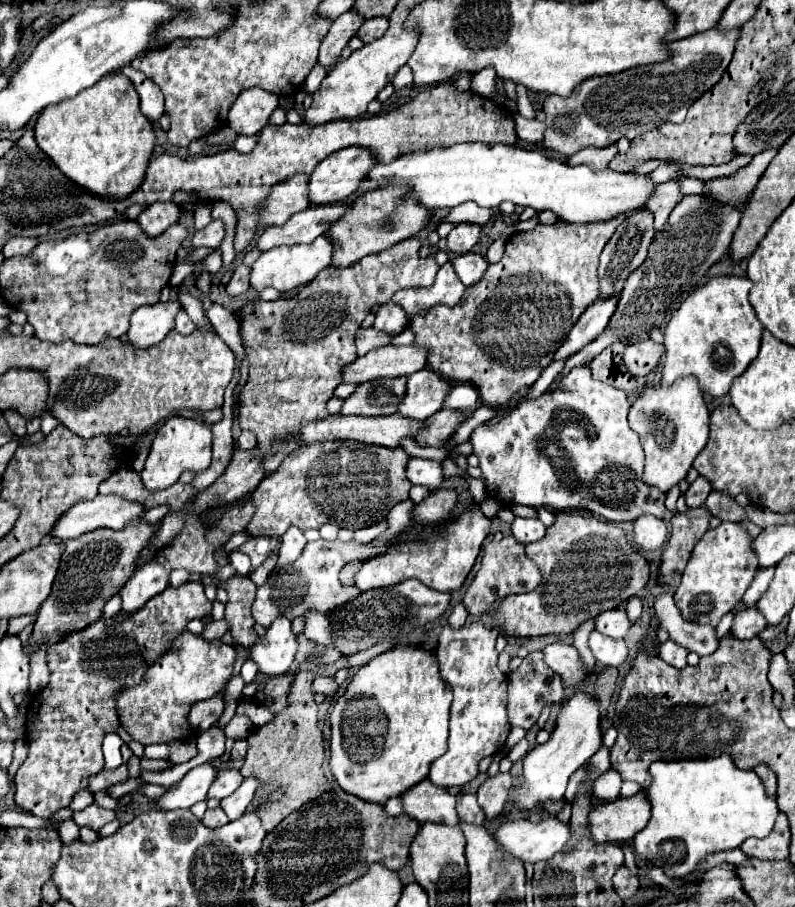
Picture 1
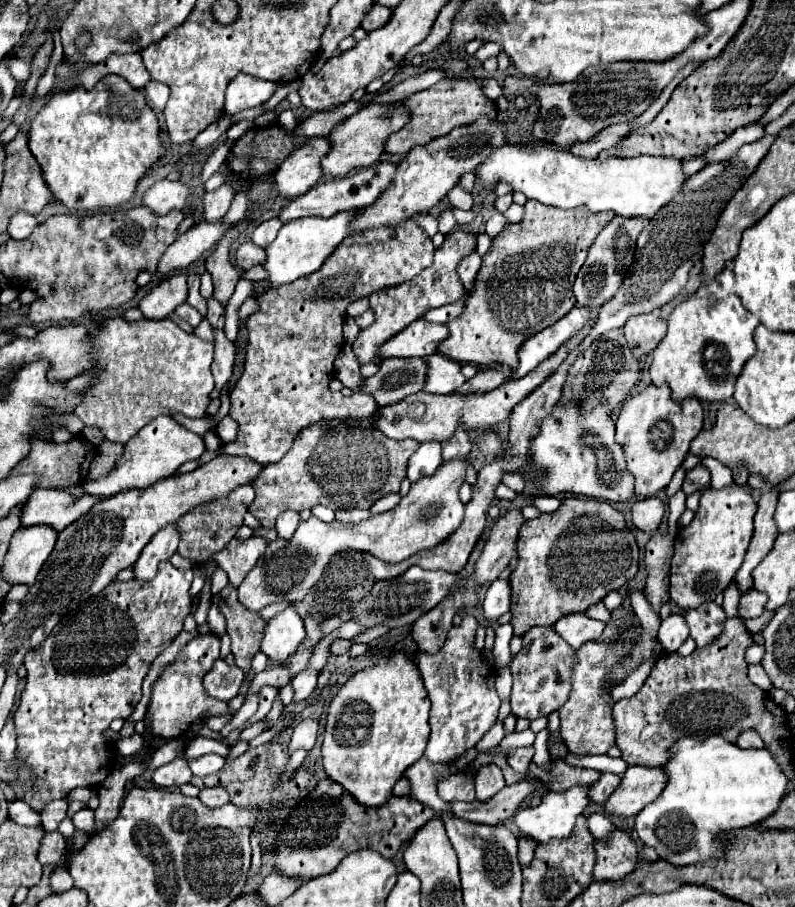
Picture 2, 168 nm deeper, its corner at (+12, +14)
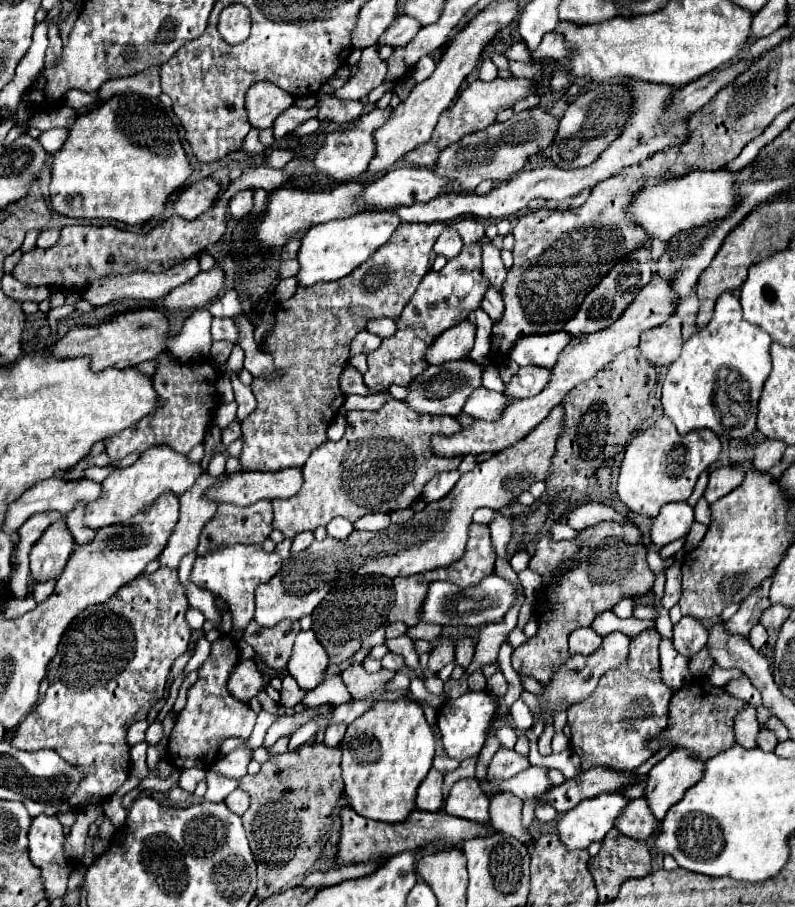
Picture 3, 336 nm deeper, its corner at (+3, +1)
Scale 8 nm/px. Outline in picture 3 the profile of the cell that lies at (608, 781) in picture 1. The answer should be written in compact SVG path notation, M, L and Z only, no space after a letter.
M637 798L629 802L627 810L623 812L623 818L619 818L617 822L617 830L625 836L647 842L659 830L659 820L653 816L647 800Z

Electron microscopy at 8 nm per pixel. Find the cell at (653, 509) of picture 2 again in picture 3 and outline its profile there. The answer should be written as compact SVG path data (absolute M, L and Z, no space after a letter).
M675 502L663 506L659 516L653 520L651 540L655 546L663 548L673 540L685 538L695 522L693 508L687 502Z

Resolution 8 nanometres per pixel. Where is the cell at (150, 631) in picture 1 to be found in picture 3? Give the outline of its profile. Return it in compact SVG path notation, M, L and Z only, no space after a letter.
M163 566L163 568L159 568L157 572L153 572L153 574L149 574L149 576L147 576L147 574L141 574L139 578L133 578L131 582L127 582L125 586L121 586L121 588L117 590L117 594L113 594L105 604L85 608L83 614L79 614L79 616L69 624L69 628L65 630L65 634L63 634L63 638L61 638L61 642L59 642L57 656L51 660L51 664L49 664L49 668L47 668L49 690L47 690L45 698L25 716L25 720L19 724L19 728L15 728L15 732L13 732L11 740L9 740L9 744L15 746L15 748L19 748L19 750L43 750L43 748L51 748L51 750L55 750L61 758L65 758L67 762L79 766L79 768L87 774L87 778L83 780L83 786L79 786L77 794L71 796L71 800L69 800L69 804L71 804L73 808L79 810L79 808L85 808L85 806L89 806L89 804L99 804L99 802L103 802L105 798L109 798L109 796L127 780L127 776L129 776L129 746L127 746L127 742L125 742L127 726L129 726L131 722L137 722L139 718L147 718L149 710L163 698L163 688L165 688L167 674L169 674L173 662L175 662L175 660L187 650L187 646L189 646L191 628L189 628L189 624L185 622L185 610L187 610L187 608L189 608L189 604L187 604L187 598L185 598L185 588L183 588L183 584L181 584L179 578L177 578L177 570L165 568L165 566Z

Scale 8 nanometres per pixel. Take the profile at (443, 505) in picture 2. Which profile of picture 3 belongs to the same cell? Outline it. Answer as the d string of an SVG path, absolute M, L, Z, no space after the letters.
M557 406L555 410L551 410L551 414L539 426L535 426L535 430L531 430L531 434L527 434L525 438L521 438L519 442L515 442L507 450L497 452L491 460L477 464L477 468L473 472L461 474L459 482L455 484L455 488L451 490L451 494L447 498L427 504L427 508L417 512L407 524L391 524L387 530L383 530L383 534L381 532L353 532L351 538L347 538L343 542L339 542L331 536L327 536L323 542L315 540L307 550L293 554L287 562L283 562L281 570L275 574L275 578L271 578L271 582L257 588L257 592L255 592L255 604L257 604L255 622L261 626L275 626L281 620L299 620L303 616L309 616L317 608L317 604L325 598L325 594L333 588L333 584L341 578L349 578L349 576L389 576L389 578L413 576L413 574L421 574L421 572L449 566L451 562L457 562L465 550L467 530L471 524L471 516L477 508L487 506L487 508L501 510L509 502L517 500L517 496L521 492L529 490L529 486L533 482L545 482L549 478L551 462L555 456L555 444L557 444L557 438L563 434L563 428L565 428L563 406Z

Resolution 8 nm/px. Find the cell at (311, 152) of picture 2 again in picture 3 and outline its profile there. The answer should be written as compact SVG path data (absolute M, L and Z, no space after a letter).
M373 108L369 114L361 116L361 118L359 118L355 124L351 124L347 130L337 130L337 132L327 134L323 146L321 146L319 152L315 154L315 166L317 166L317 170L321 170L323 176L327 176L327 178L331 178L331 180L337 180L337 182L349 182L349 180L359 178L359 176L367 170L371 158L373 158L375 152L377 152L373 132L387 122L387 118L391 116L391 112L393 112L391 108L387 108L387 110Z

